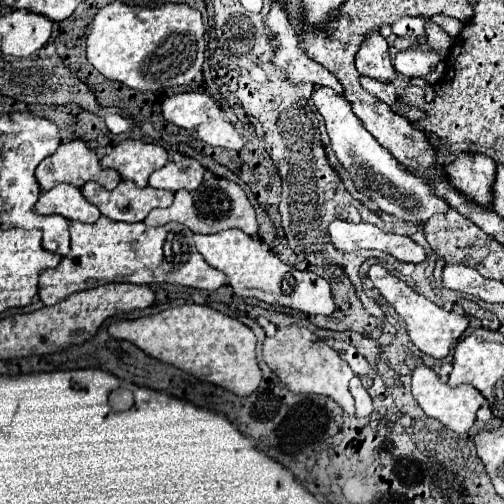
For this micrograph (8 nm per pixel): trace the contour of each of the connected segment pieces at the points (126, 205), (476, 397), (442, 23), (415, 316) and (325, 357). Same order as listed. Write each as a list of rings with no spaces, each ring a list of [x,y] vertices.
[[[122,180],[114,190],[100,188],[98,182],[86,182],[82,196],[94,204],[102,216],[116,222],[142,222],[150,210],[168,208],[174,194],[156,188],[138,188],[130,180]]]
[[[418,364],[412,372],[412,394],[414,394],[416,402],[420,404],[420,408],[430,418],[438,420],[444,428],[454,430],[456,434],[464,434],[472,428],[472,424],[476,420],[476,412],[484,404],[484,396],[476,388],[472,388],[468,384],[462,384],[460,388],[450,388],[446,382],[440,382],[438,374],[424,364]]]
[[[441,14],[435,15],[431,20],[438,24],[449,36],[456,37],[461,32],[463,24],[455,18],[450,18]]]
[[[374,264],[370,268],[370,272],[368,272],[368,278],[372,280],[374,288],[378,288],[378,292],[386,298],[386,302],[390,306],[394,306],[394,310],[398,312],[398,316],[406,322],[406,332],[408,332],[410,340],[424,354],[428,354],[428,356],[432,356],[436,360],[446,358],[448,352],[450,352],[450,348],[460,340],[460,336],[468,328],[468,318],[466,316],[458,316],[454,312],[446,312],[444,308],[436,306],[434,302],[430,302],[428,298],[424,298],[422,294],[414,292],[404,280],[396,278],[394,274],[390,274],[384,266]]]
[[[304,326],[280,328],[272,338],[264,340],[262,358],[268,368],[280,378],[280,382],[294,394],[322,394],[340,404],[340,408],[350,416],[354,414],[354,398],[348,392],[348,382],[354,378],[352,368],[330,348],[324,340],[316,338]]]

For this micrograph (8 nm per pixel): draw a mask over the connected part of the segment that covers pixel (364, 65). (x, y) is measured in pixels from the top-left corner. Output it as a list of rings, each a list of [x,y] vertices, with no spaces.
[[[372,32],[368,34],[362,44],[360,50],[356,54],[356,68],[360,74],[376,78],[376,80],[384,80],[384,82],[392,82],[396,72],[394,66],[390,62],[390,46],[386,42],[386,38],[380,36],[380,32]]]

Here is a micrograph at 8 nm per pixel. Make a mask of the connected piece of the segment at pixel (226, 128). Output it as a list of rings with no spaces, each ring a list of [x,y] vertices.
[[[214,118],[198,126],[198,138],[208,146],[220,146],[226,150],[240,150],[244,146],[242,136],[224,118]]]

